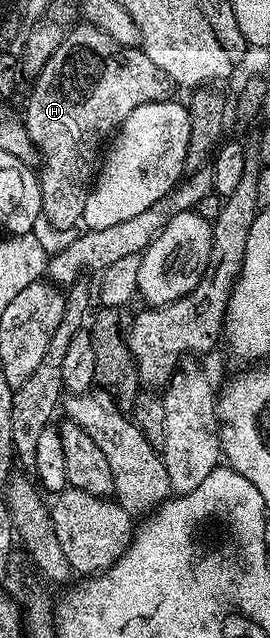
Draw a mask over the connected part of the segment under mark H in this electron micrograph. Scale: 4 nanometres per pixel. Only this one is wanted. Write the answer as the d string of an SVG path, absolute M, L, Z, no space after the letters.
M79 23L72 28L67 37L53 51L45 67L34 78L35 86L27 97L27 117L25 124L31 144L35 146L38 156L43 156L43 166L38 166L37 178L39 190L43 196L42 216L55 229L71 229L83 220L85 199L89 186L97 173L95 152L99 144L110 138L123 121L137 107L154 101L166 101L172 96L173 83L149 55L141 51L125 51L124 46L115 42L105 31L96 25Z

